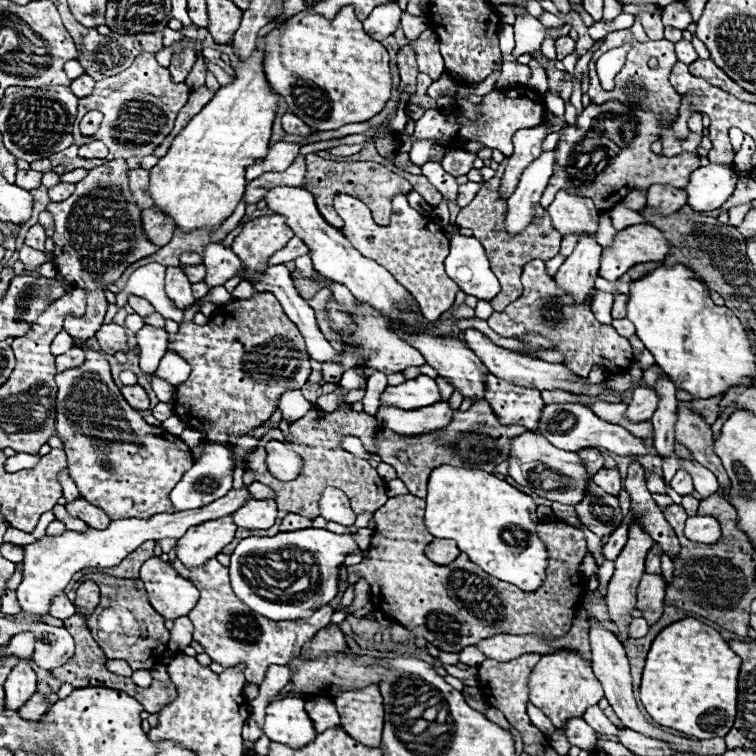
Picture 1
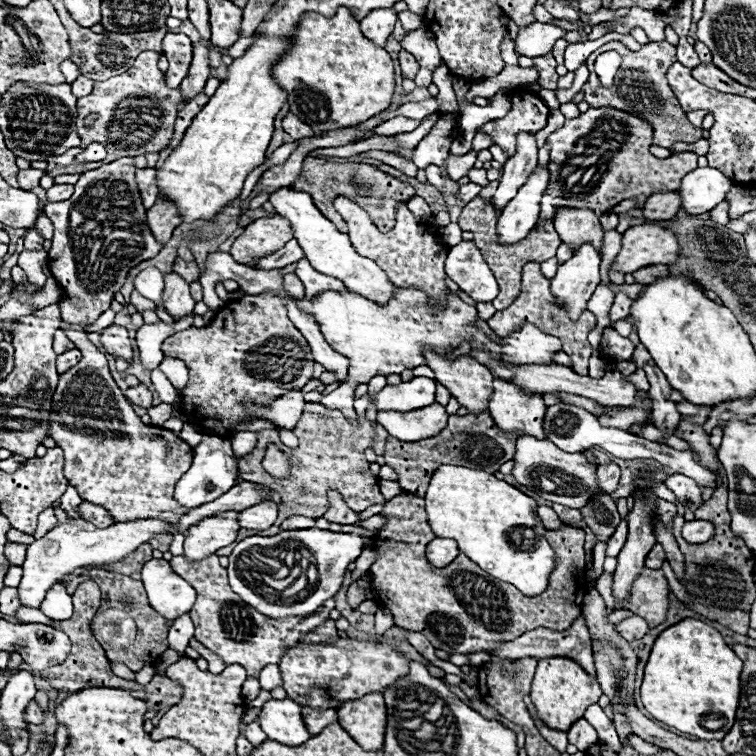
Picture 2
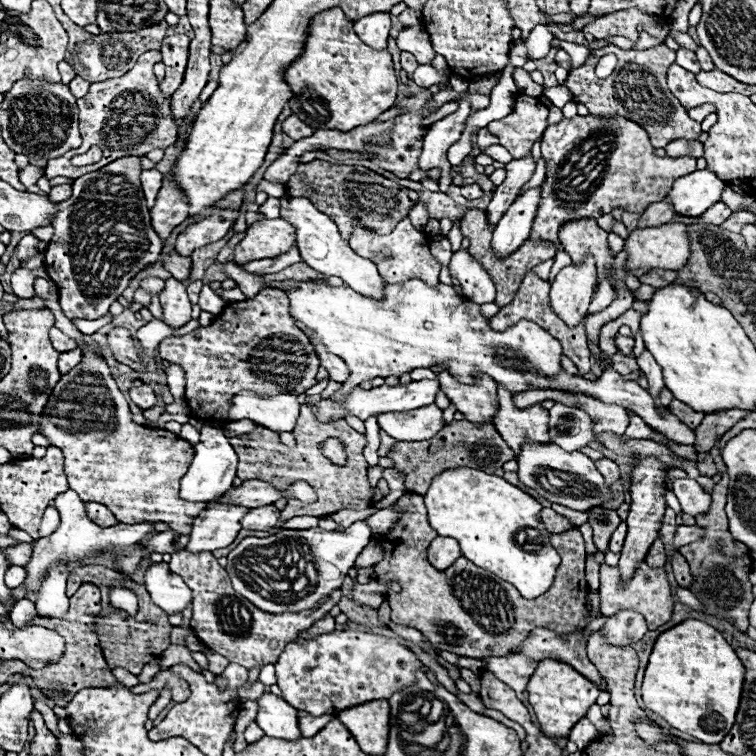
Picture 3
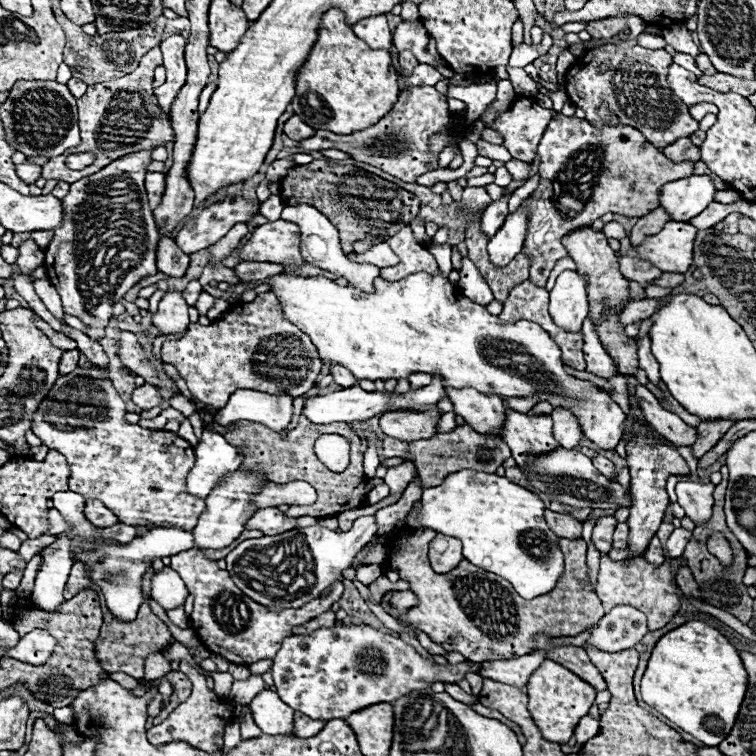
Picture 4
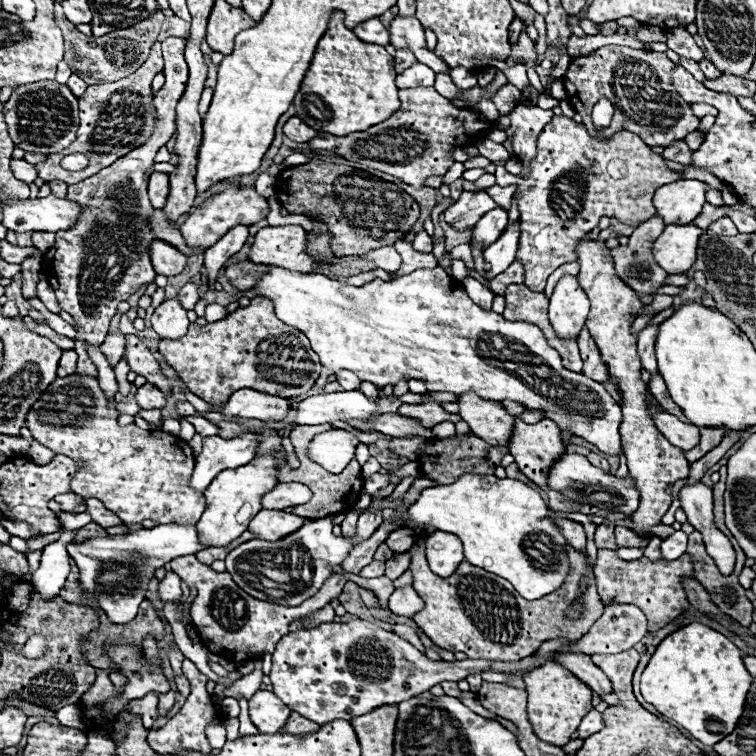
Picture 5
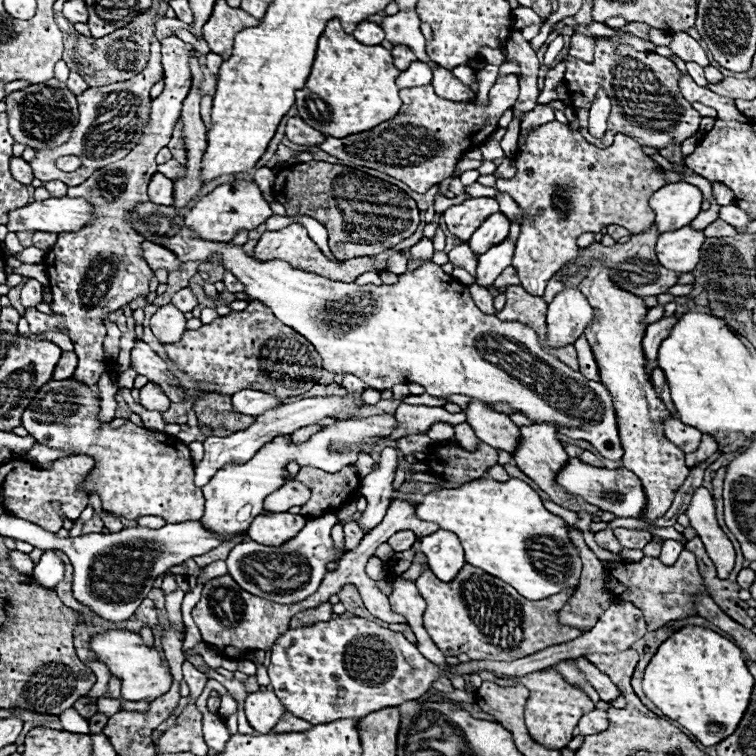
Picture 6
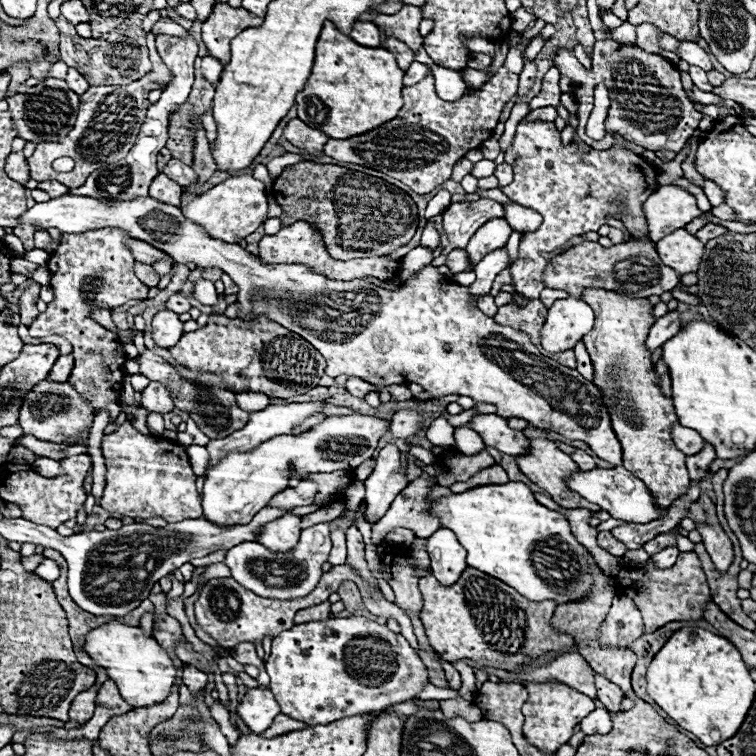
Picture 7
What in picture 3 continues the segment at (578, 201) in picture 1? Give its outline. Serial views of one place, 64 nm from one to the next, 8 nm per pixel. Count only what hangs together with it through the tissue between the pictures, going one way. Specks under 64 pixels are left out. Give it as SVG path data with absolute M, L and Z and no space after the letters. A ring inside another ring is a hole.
M578 218L578 220L568 220L560 226L558 238L562 248L572 256L572 260L582 260L586 252L590 252L596 260L598 266L598 282L612 276L612 266L614 258L608 250L606 242L608 232L604 232L598 224L596 218Z

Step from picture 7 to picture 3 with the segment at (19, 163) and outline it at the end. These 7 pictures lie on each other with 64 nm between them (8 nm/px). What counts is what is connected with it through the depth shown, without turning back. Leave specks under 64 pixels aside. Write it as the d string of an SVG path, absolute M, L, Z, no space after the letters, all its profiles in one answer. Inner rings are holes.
M26 166L20 170L20 182L24 186L34 186L38 182L38 178L44 176L44 170L42 168L36 168L36 166Z

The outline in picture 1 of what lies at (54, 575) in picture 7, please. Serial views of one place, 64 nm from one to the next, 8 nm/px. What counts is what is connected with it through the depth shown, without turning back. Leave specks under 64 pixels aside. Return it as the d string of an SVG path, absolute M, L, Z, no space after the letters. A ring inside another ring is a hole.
M64 594L56 596L54 602L52 602L52 606L50 606L50 616L54 616L54 618L60 620L70 618L70 616L74 615L74 612L76 612L76 608L72 606L72 602Z

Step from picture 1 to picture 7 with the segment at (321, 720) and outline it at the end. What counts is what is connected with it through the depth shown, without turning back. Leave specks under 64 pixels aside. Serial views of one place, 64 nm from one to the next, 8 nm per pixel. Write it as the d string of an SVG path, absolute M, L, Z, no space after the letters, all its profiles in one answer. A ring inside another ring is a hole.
M280 714L278 718L274 718L274 724L272 724L272 726L270 726L266 732L262 732L260 736L274 738L274 736L278 736L278 734L286 734L286 732L302 730L302 728L306 728L306 724L302 724L300 720L292 720L290 716L286 716L286 714Z

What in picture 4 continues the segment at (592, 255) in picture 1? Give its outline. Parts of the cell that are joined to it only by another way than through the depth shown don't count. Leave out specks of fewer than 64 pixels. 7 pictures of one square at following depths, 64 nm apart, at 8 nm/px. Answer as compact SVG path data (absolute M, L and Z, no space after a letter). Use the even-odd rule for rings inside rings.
M564 270L550 290L550 314L560 328L566 328L566 332L578 332L588 316L586 284L588 280L582 274Z

